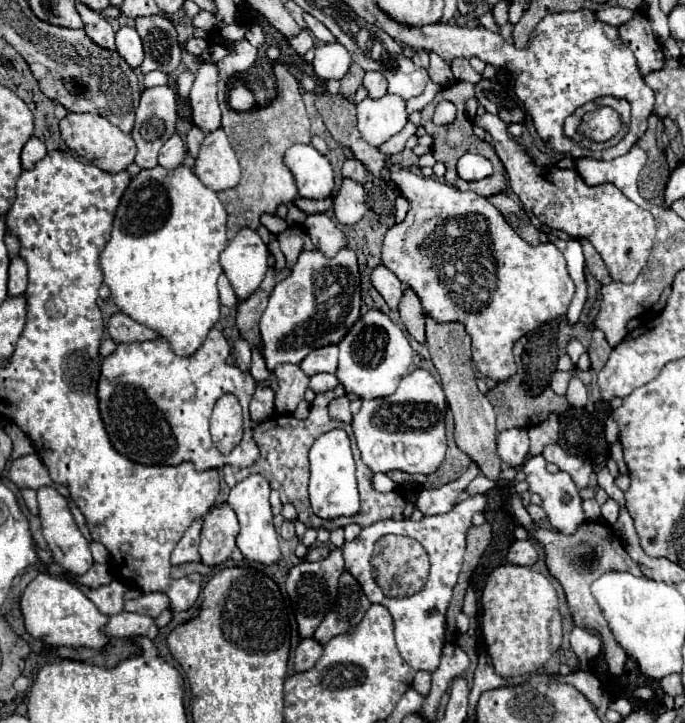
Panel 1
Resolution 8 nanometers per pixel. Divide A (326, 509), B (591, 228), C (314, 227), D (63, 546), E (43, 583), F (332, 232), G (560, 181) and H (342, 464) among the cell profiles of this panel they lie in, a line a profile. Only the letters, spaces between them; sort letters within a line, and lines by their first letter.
A H
B G
C F
D
E

